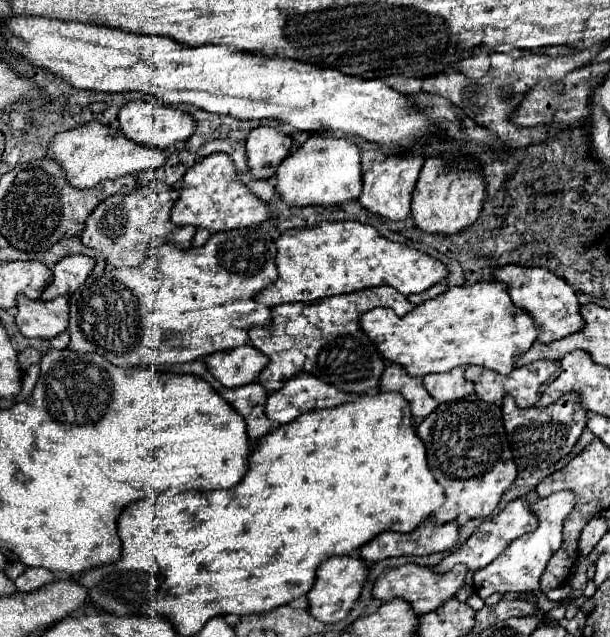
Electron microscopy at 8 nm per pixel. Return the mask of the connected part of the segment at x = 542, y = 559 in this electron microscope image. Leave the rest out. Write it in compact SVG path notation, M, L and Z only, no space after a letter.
M571 490L555 492L547 498L539 498L533 502L533 510L539 512L539 528L531 534L519 536L499 558L495 558L491 564L487 564L483 570L477 570L473 574L473 586L475 592L481 598L491 596L493 592L505 594L505 592L539 592L539 580L541 574L549 562L549 558L559 550L563 542L563 522L569 516L569 512L575 506L575 494Z

